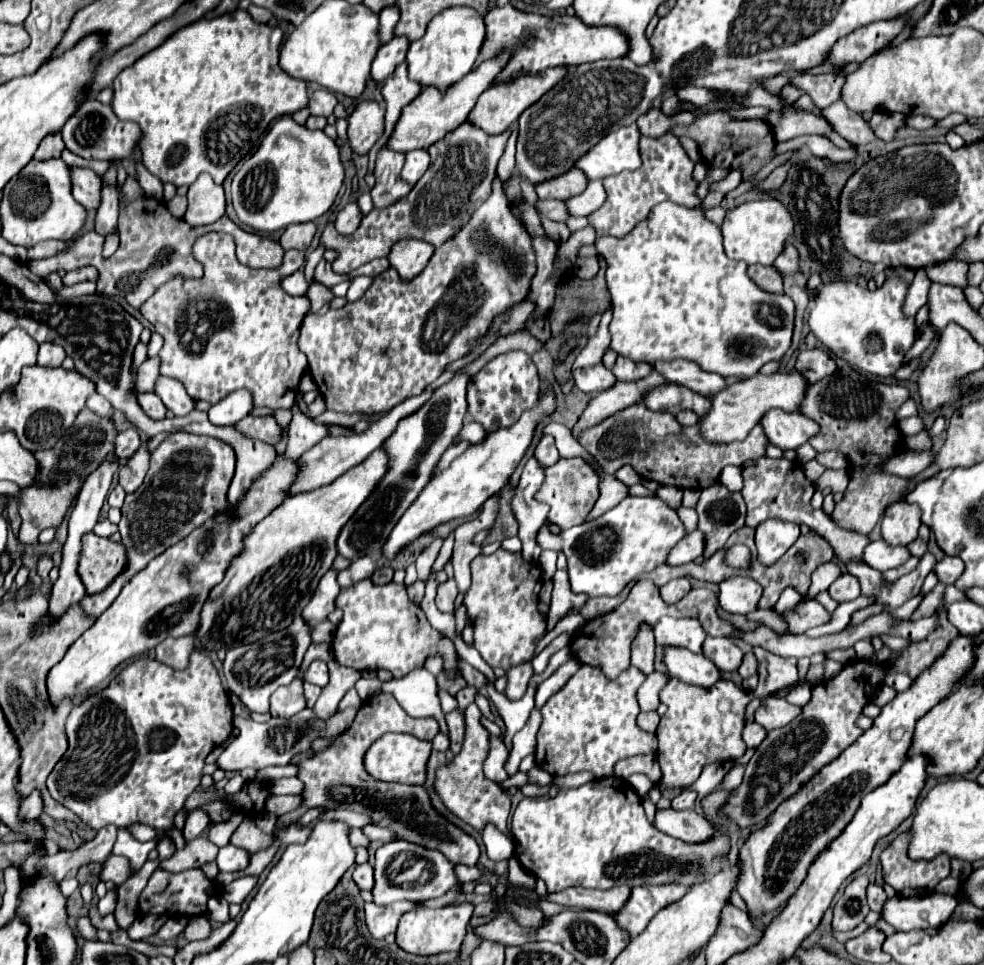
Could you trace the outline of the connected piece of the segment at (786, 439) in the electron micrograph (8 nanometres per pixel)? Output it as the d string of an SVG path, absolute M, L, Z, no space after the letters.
M778 408L766 412L760 424L764 426L770 444L782 450L796 450L798 446L806 444L810 438L814 438L820 432L820 426L808 416L802 416L802 412L790 414Z

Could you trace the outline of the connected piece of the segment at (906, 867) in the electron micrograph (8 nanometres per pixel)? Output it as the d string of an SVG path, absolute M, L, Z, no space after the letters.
M910 830L898 834L896 840L882 852L880 864L882 864L882 874L884 874L886 884L890 884L900 896L916 898L916 896L932 892L936 888L936 884L950 874L950 858L948 856L936 856L934 860L910 860L910 856L906 856L910 836L912 836Z

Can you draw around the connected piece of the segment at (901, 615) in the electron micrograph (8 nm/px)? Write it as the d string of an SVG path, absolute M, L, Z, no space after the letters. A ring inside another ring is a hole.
M917 595L912 597L908 602L897 609L887 609L891 616L894 616L896 619L909 619L914 611L917 609L921 601L923 600L924 596Z

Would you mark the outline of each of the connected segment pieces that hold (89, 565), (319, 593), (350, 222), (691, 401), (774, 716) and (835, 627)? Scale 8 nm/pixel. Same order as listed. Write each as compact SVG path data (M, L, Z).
M94 532L82 536L82 560L78 560L78 576L82 576L82 584L88 594L102 592L126 566L126 550L120 542L110 538L100 538Z
M328 570L322 576L312 600L308 602L308 606L302 612L302 618L306 620L306 624L310 624L310 628L314 628L314 624L324 622L328 618L328 614L336 608L334 602L336 602L338 592L340 592L340 586L336 582L336 572Z
M350 202L338 212L338 216L336 216L336 230L340 234L352 234L358 228L360 220L362 220L362 212L358 208L358 202Z
M666 384L662 388L654 388L646 394L644 404L656 412L678 414L680 410L694 410L698 416L706 416L710 410L710 398L698 392L690 392L690 388L682 388L680 384Z
M770 696L770 698L764 698L760 708L756 710L756 722L766 730L774 730L790 724L798 714L800 714L798 706L788 704L784 698Z
M860 596L860 598L852 600L852 602L842 602L842 604L838 604L838 608L834 610L830 624L822 624L822 626L810 628L810 632L804 632L804 634L806 634L806 636L814 636L814 638L824 636L824 634L836 634L836 632L840 632L840 630L846 628L846 624L850 622L852 612L856 612L856 610L872 604L872 602L874 602L874 600L872 600L872 598L866 598L866 596Z

